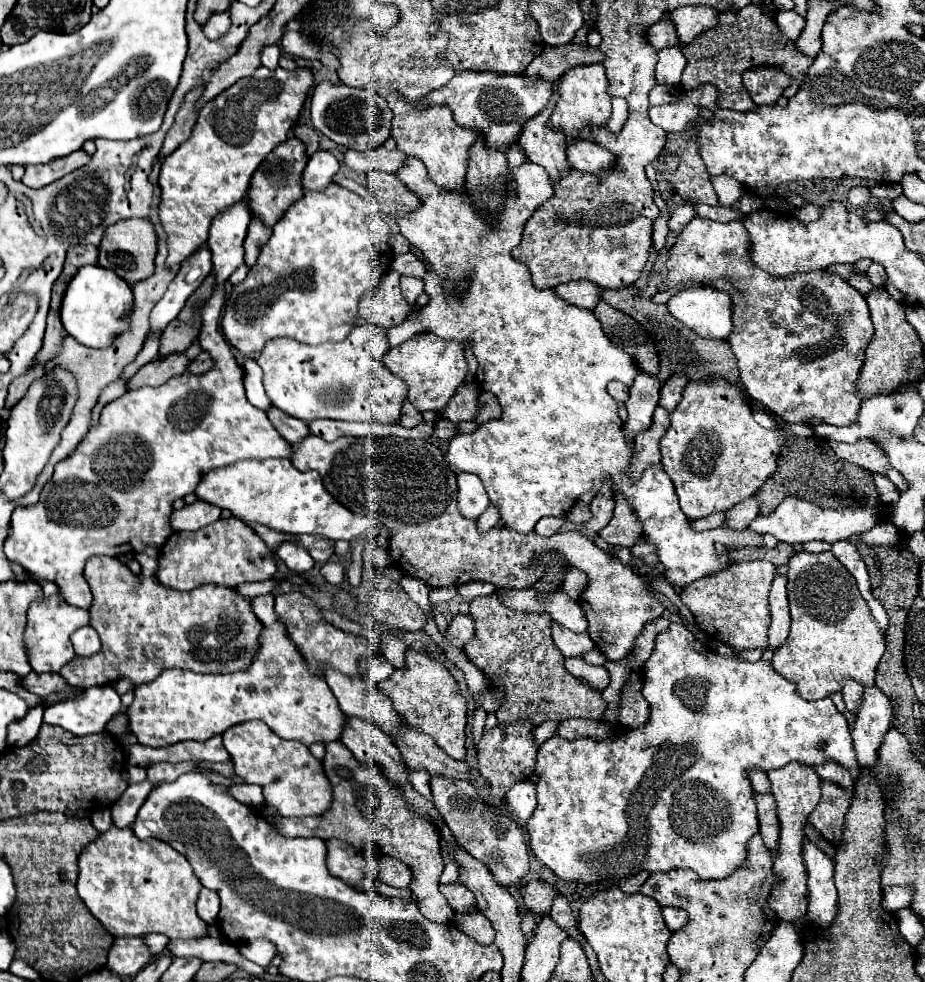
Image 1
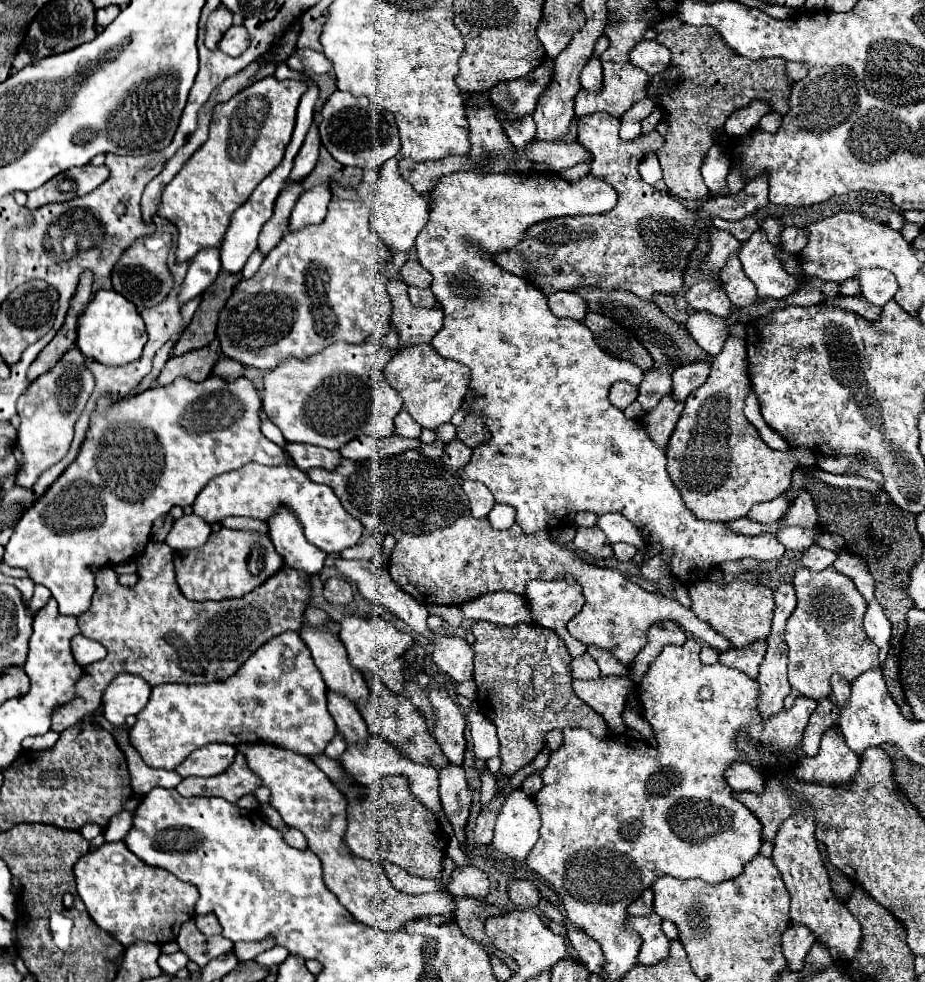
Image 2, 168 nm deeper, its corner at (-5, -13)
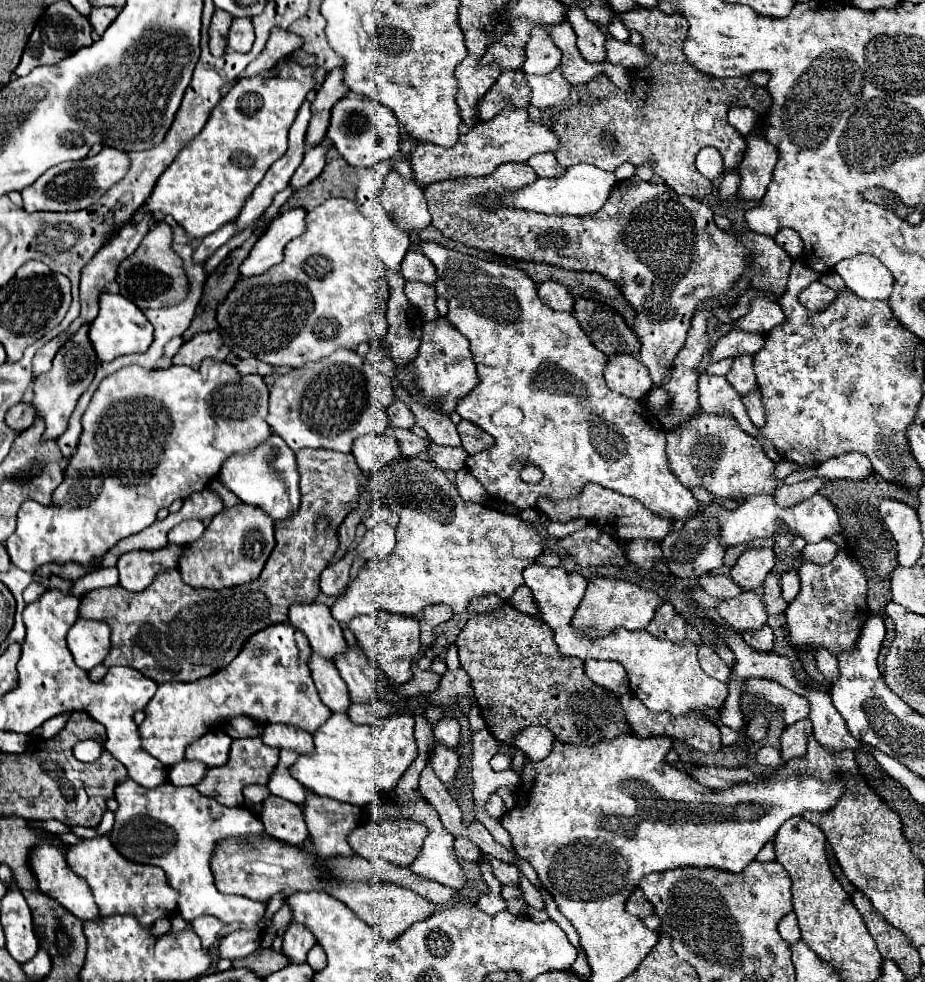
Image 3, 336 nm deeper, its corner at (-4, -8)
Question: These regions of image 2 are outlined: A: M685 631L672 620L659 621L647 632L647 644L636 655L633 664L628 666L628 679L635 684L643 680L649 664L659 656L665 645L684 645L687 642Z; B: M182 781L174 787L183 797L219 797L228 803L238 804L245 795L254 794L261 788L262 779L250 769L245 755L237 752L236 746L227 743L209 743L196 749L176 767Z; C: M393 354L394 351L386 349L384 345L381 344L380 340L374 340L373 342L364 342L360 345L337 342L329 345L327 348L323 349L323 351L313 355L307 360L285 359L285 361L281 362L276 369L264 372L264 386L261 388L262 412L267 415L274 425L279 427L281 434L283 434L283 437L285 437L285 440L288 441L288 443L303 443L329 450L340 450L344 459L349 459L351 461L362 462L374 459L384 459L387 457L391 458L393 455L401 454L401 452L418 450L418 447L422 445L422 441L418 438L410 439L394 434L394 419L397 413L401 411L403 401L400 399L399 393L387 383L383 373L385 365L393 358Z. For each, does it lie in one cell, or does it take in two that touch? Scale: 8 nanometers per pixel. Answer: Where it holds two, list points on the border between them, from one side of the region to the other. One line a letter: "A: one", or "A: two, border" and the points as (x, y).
A: one
B: two, border (237, 752), (231, 764), (218, 774), (212, 776), (190, 775), (182, 778)
C: two, border (393, 434), (388, 436), (376, 436), (368, 433), (359, 434), (340, 450)

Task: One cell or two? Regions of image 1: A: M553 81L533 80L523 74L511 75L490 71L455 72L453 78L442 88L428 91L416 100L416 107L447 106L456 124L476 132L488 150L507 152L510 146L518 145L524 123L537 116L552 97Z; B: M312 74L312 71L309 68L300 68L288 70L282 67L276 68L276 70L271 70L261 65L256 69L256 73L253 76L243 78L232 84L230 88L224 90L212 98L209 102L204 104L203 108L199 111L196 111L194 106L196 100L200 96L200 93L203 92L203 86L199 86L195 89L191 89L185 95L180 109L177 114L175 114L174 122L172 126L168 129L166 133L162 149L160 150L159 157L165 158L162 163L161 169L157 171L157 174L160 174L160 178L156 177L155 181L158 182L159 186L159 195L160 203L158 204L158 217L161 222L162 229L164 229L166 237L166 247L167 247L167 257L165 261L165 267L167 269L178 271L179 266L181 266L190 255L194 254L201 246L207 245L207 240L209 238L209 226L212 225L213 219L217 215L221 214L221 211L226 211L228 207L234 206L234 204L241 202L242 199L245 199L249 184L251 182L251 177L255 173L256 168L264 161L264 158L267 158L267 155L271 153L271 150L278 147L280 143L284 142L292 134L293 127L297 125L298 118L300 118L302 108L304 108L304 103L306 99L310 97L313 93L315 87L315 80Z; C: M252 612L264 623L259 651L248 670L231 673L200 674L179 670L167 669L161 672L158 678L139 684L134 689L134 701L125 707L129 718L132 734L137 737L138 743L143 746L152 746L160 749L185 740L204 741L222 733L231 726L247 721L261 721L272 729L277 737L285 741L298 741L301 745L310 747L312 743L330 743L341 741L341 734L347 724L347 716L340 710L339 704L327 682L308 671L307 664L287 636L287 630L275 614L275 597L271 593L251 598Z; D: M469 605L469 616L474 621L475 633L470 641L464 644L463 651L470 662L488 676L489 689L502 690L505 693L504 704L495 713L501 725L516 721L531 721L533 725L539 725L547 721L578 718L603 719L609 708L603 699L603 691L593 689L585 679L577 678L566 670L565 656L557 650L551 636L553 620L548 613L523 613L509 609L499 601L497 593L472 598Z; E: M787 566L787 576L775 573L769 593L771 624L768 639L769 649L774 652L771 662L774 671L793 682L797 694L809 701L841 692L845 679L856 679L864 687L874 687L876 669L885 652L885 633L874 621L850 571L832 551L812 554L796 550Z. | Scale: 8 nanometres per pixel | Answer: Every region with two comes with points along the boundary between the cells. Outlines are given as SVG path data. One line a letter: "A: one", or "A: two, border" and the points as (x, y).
A: one
B: two, border (197, 111), (188, 137), (164, 157)
C: one
D: one
E: two, border (787, 576), (786, 596), (790, 627), (786, 637), (773, 651)

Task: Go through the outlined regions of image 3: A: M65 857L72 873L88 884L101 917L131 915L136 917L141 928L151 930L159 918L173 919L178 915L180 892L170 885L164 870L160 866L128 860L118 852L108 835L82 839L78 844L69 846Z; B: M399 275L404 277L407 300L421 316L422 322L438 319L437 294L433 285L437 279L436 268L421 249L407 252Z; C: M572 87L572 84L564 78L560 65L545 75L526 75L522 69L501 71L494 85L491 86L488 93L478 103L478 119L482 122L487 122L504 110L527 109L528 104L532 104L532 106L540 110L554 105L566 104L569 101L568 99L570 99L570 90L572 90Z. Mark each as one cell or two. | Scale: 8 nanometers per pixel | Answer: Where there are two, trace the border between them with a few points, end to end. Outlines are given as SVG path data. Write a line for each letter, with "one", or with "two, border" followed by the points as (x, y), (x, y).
A: one
B: two, border (405, 281), (421, 281), (432, 285)
C: two, border (527, 75), (530, 89), (530, 103)

